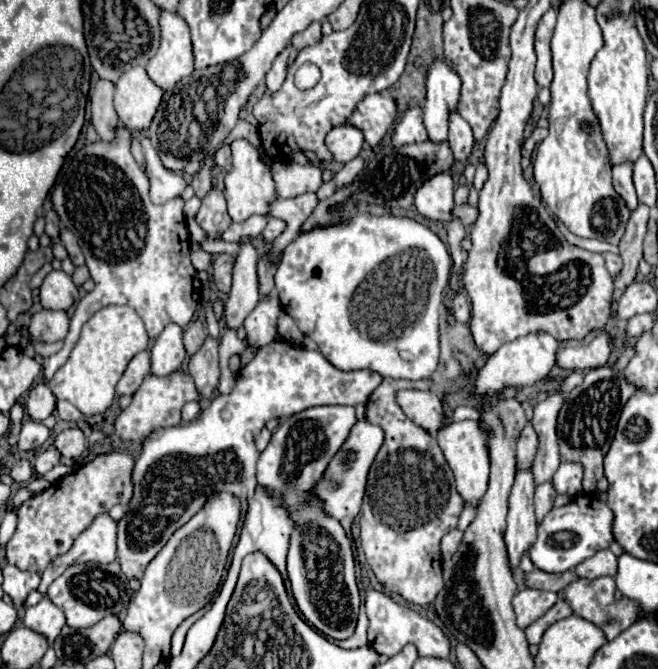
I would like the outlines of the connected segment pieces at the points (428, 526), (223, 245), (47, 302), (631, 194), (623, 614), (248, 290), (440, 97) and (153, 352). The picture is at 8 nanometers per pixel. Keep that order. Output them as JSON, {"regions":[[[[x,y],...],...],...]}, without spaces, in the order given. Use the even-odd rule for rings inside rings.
{"regions":[[[[386,377],[380,387],[370,395],[368,399],[368,411],[366,419],[370,423],[376,423],[384,429],[384,445],[380,447],[376,455],[376,463],[372,463],[370,475],[368,475],[368,487],[366,497],[360,511],[360,541],[366,555],[366,561],[374,575],[378,577],[384,587],[400,595],[406,603],[412,605],[428,605],[436,599],[438,591],[444,587],[442,579],[442,563],[440,563],[440,539],[458,525],[458,517],[462,511],[462,497],[456,491],[452,469],[448,467],[448,461],[442,455],[442,449],[434,435],[412,423],[404,413],[400,411],[396,403],[396,387],[416,387],[416,389],[430,389],[430,379],[426,381],[396,381]]],[[[200,241],[198,243],[202,251],[210,253],[210,255],[220,255],[220,253],[228,253],[228,255],[236,255],[238,251],[238,243],[228,243],[228,241]]],[[[52,269],[40,285],[40,303],[46,309],[68,311],[78,301],[78,287],[72,283],[72,277],[62,269]]],[[[624,161],[618,165],[612,165],[612,179],[614,179],[616,191],[624,197],[628,207],[636,209],[638,199],[636,199],[636,191],[634,191],[634,183],[632,183],[632,163]]],[[[598,577],[598,579],[576,579],[572,583],[568,583],[560,597],[570,605],[570,609],[588,619],[590,623],[594,623],[596,627],[600,627],[606,633],[606,639],[612,641],[616,635],[620,635],[620,631],[626,631],[636,619],[638,619],[638,603],[632,603],[632,599],[616,599],[614,597],[616,585],[612,577]]],[[[242,241],[234,263],[232,289],[224,305],[224,319],[232,329],[242,327],[248,313],[260,303],[260,293],[256,283],[256,263],[258,263],[258,253],[254,245],[250,241]]],[[[444,57],[432,61],[426,77],[426,89],[424,127],[430,141],[446,141],[448,111],[452,111],[460,99],[460,77]]],[[[168,323],[150,349],[150,371],[154,375],[170,375],[172,371],[180,369],[184,357],[186,351],[182,345],[182,327],[176,323]]]]}

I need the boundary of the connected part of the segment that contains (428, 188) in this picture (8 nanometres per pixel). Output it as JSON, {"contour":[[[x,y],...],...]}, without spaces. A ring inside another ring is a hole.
{"contour":[[[434,175],[416,191],[414,205],[420,215],[432,221],[448,223],[454,209],[454,181],[450,175]]]}

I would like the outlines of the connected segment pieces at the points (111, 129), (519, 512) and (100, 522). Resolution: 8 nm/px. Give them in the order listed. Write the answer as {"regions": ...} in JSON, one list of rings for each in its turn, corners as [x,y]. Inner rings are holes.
{"regions":[[[[98,79],[94,85],[94,91],[90,95],[92,123],[94,123],[100,139],[104,139],[104,141],[112,139],[112,135],[116,133],[116,123],[118,123],[112,95],[114,95],[114,83],[108,79]]],[[[532,467],[516,469],[512,491],[508,497],[508,529],[506,529],[506,547],[512,567],[518,567],[522,553],[536,539],[536,517],[534,517],[534,475]]],[[[102,513],[98,515],[88,529],[84,529],[72,543],[70,551],[64,555],[58,555],[50,561],[46,571],[42,573],[42,581],[36,591],[46,595],[46,589],[50,583],[64,573],[66,567],[72,563],[86,563],[86,561],[98,561],[98,563],[112,563],[116,559],[116,521]]]]}

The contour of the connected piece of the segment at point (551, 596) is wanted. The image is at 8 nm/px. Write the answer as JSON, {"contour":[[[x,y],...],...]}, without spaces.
{"contour":[[[522,589],[514,595],[514,613],[516,613],[516,625],[520,629],[526,629],[536,619],[540,619],[554,603],[558,595],[550,591],[538,591],[538,589]]]}

